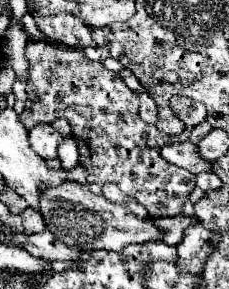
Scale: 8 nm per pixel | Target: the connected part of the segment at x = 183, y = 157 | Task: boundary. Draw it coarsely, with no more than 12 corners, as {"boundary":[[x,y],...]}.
{"boundary":[[190,141],[166,145],[162,157],[190,173],[212,171]]}

